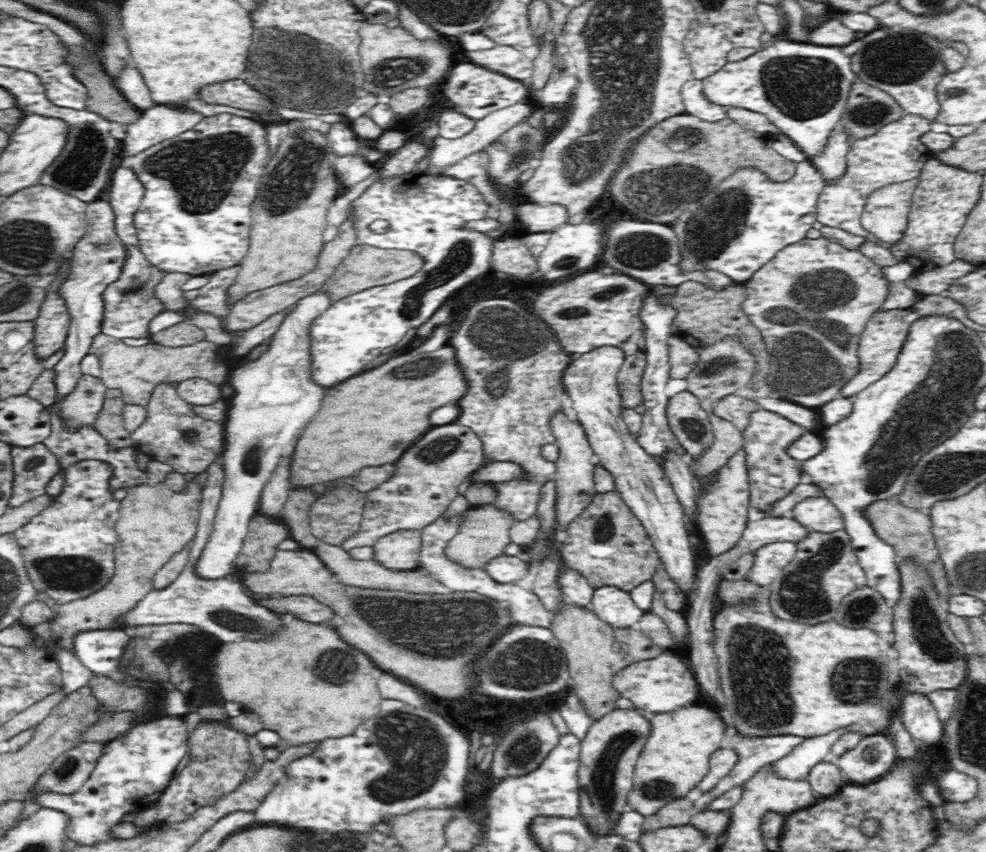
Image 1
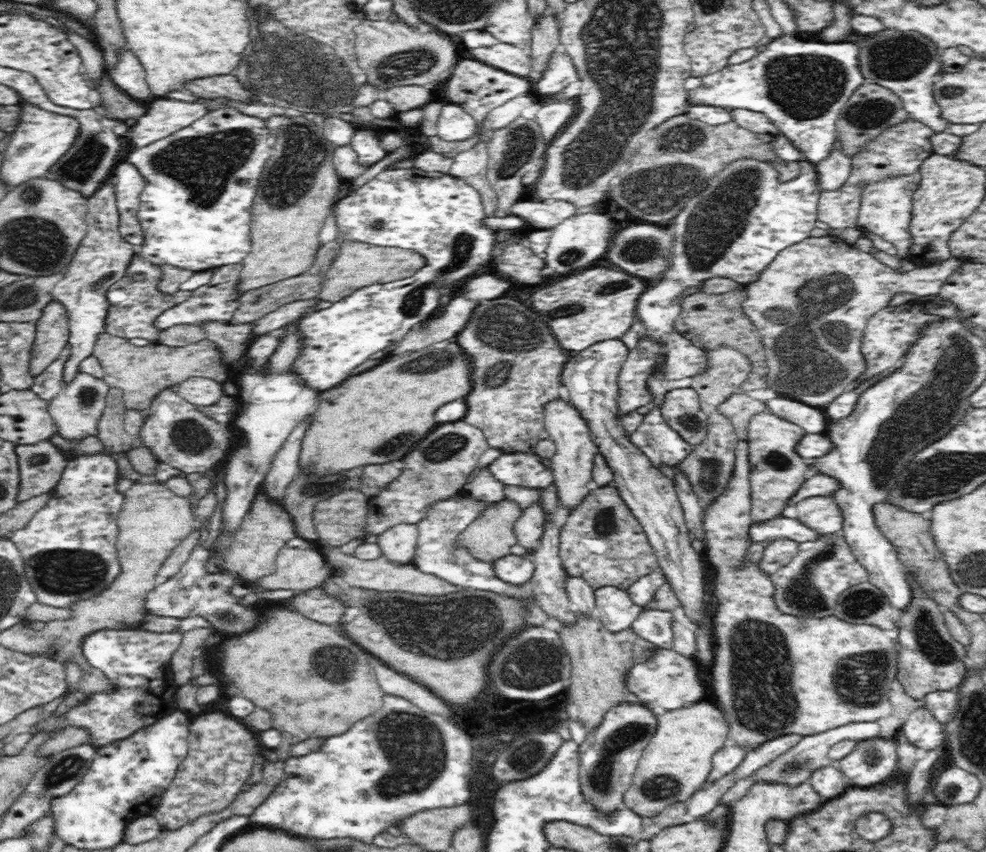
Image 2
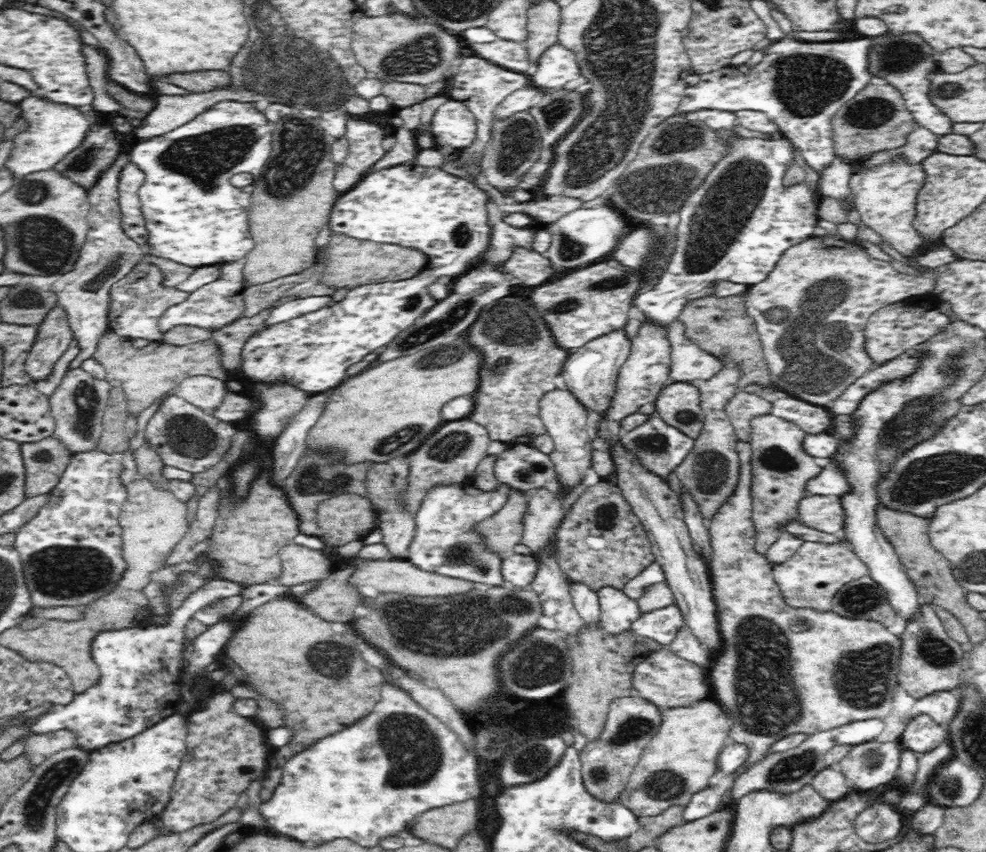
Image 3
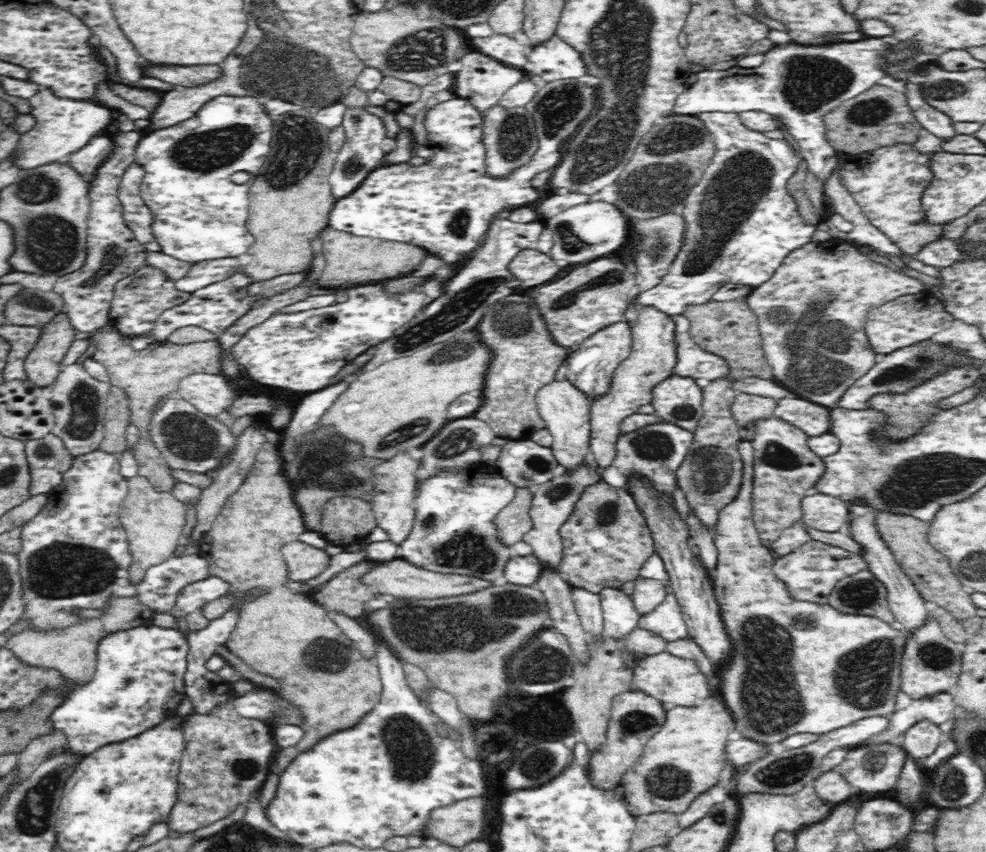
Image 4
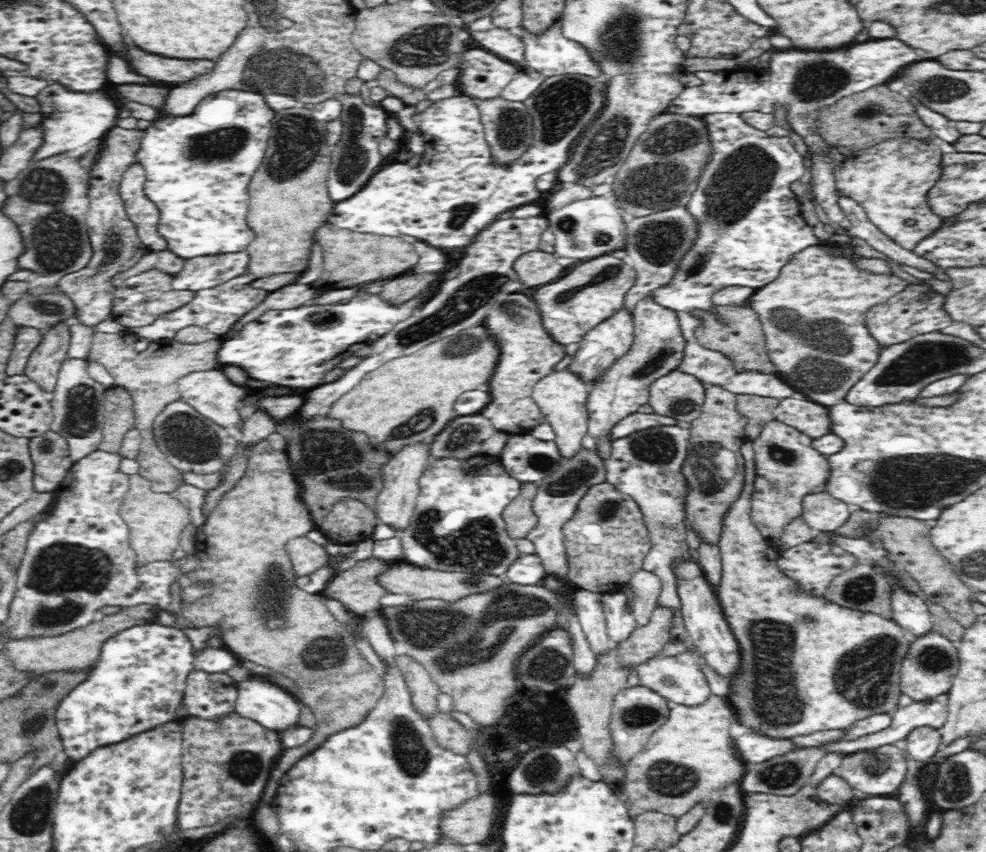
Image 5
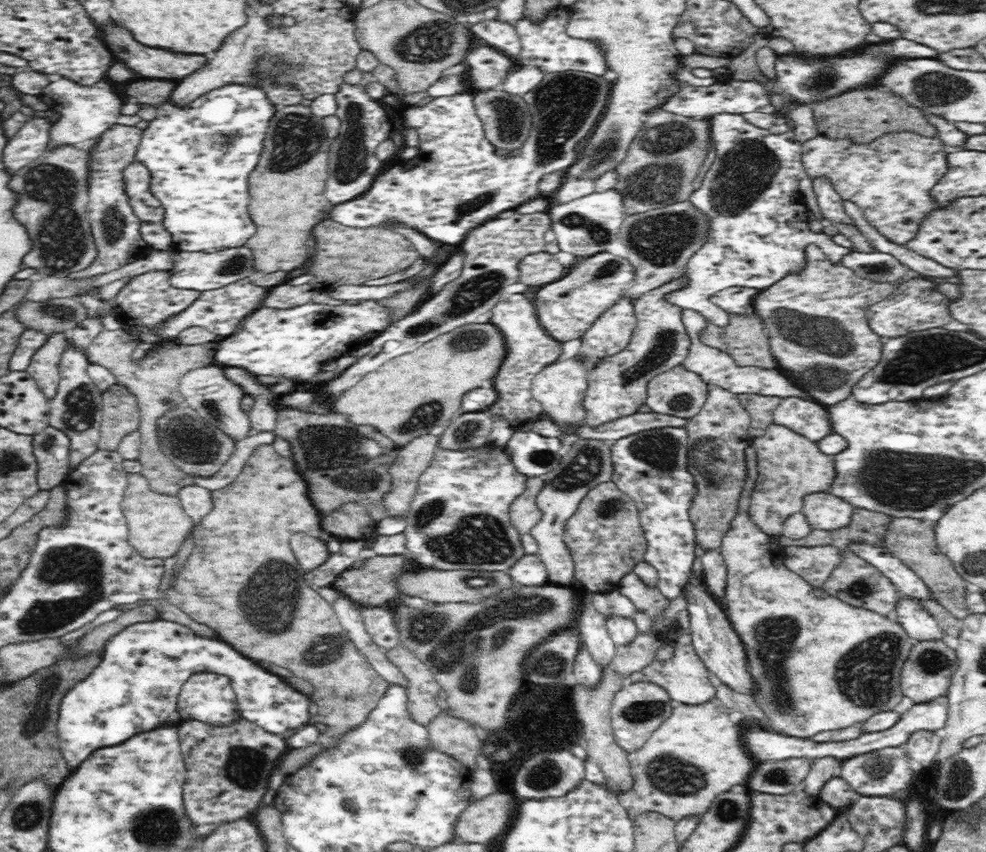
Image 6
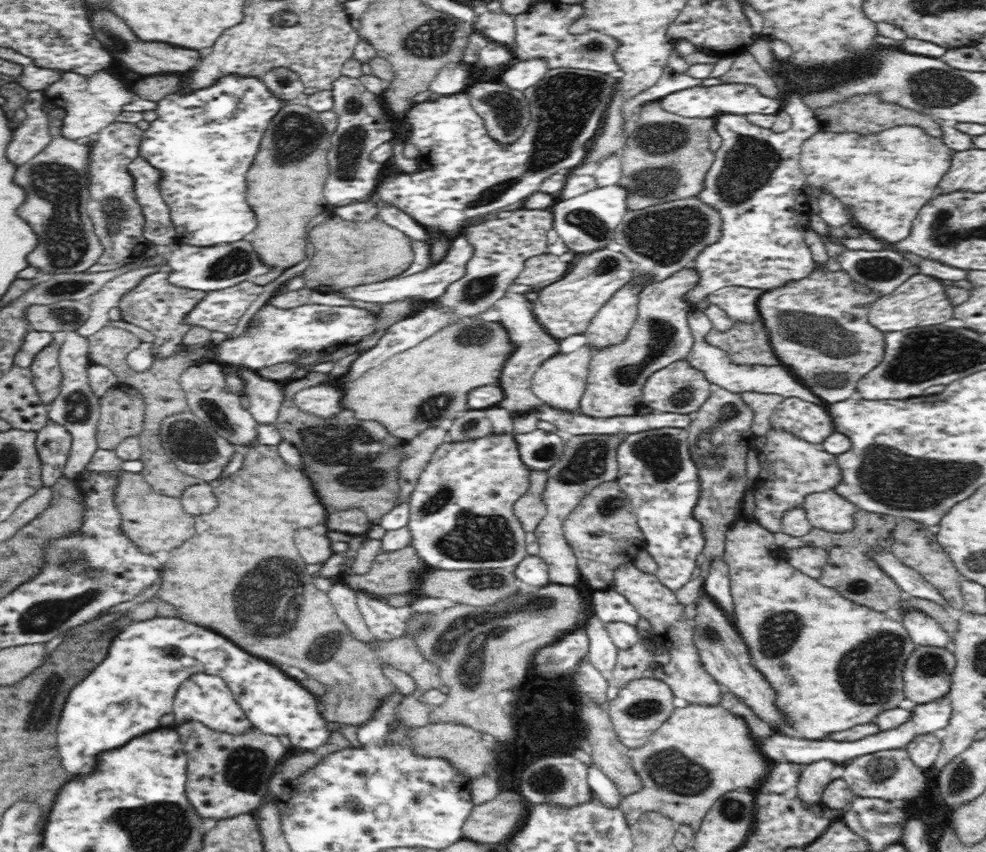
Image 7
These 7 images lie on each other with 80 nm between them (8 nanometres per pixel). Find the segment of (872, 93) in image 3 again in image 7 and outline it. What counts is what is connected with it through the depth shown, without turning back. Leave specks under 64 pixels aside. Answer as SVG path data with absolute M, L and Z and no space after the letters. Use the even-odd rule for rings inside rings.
M876 94L854 96L848 100L816 110L819 128L830 132L857 132L858 134L874 134L888 128L908 125L923 128L925 133L940 139L943 136L941 125L932 116L915 111L898 104L880 101Z

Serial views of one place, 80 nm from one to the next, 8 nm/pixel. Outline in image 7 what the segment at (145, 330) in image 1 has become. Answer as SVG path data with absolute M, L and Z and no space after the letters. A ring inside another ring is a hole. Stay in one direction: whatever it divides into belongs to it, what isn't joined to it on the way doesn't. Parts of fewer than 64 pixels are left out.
M167 269L150 273L136 286L130 289L119 302L123 320L149 330L154 336L152 352L156 359L175 355L184 346L184 335L196 326L185 322L185 316L207 295L204 291L193 291L189 288L174 286L168 280Z

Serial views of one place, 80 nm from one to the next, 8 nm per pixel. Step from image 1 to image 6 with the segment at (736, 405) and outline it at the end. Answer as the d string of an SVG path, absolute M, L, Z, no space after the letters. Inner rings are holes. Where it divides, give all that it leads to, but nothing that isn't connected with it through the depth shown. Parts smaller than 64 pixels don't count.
M760 394L739 395L740 404L750 413L750 435L754 438L764 436L765 429L772 424L774 409L781 403L778 396L762 396Z

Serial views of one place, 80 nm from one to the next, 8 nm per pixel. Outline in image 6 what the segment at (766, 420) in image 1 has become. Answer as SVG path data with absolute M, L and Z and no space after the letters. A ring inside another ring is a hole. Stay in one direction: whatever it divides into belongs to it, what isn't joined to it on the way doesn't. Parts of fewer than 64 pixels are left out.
M778 424L765 429L764 436L754 437L751 446L756 450L759 478L756 479L755 490L751 495L749 515L761 532L775 538L783 534L784 520L801 512L804 496L830 492L836 466L833 456L822 453L818 444Z

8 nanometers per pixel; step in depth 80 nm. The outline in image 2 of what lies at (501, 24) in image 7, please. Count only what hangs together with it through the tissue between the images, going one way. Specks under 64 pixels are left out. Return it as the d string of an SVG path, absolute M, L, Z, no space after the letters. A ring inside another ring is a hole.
M499 41L491 46L472 48L470 52L474 59L486 62L486 64L510 74L528 78L531 73L531 60L524 52L523 46Z

